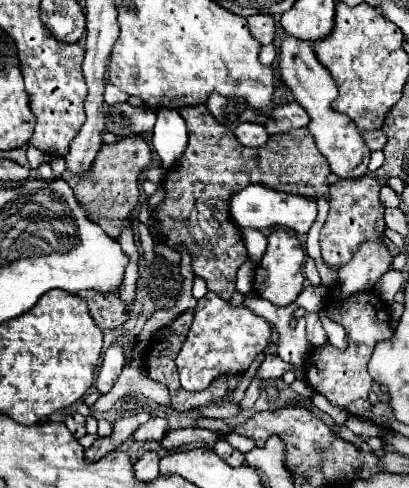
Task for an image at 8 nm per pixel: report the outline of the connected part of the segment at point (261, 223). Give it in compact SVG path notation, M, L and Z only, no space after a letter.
M248 185L242 191L232 195L230 215L240 227L254 227L254 229L286 227L298 235L306 235L316 219L316 201L300 197L300 195L272 191L272 189L266 189L262 185Z

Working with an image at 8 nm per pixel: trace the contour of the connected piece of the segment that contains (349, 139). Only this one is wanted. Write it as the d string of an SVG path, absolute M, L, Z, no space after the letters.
M284 33L282 45L280 45L280 79L282 83L292 91L298 105L302 105L308 111L310 123L308 129L316 139L316 145L320 153L326 157L328 167L334 175L340 179L360 179L368 173L368 161L370 161L370 149L364 145L364 139L356 125L348 121L342 113L336 113L332 109L332 101L338 95L338 87L332 79L332 75L320 65L312 51L312 43L302 41L298 37L292 37Z

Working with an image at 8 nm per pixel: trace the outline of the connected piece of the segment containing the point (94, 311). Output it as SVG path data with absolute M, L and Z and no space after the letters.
M80 291L80 297L86 299L90 317L96 321L96 325L104 329L116 329L122 323L128 321L128 307L120 299L118 291L112 293L98 293L98 291Z

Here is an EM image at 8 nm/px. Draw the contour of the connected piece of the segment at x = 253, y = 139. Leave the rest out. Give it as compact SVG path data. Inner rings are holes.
M242 123L234 129L234 135L244 147L262 147L268 141L268 133L260 123Z

